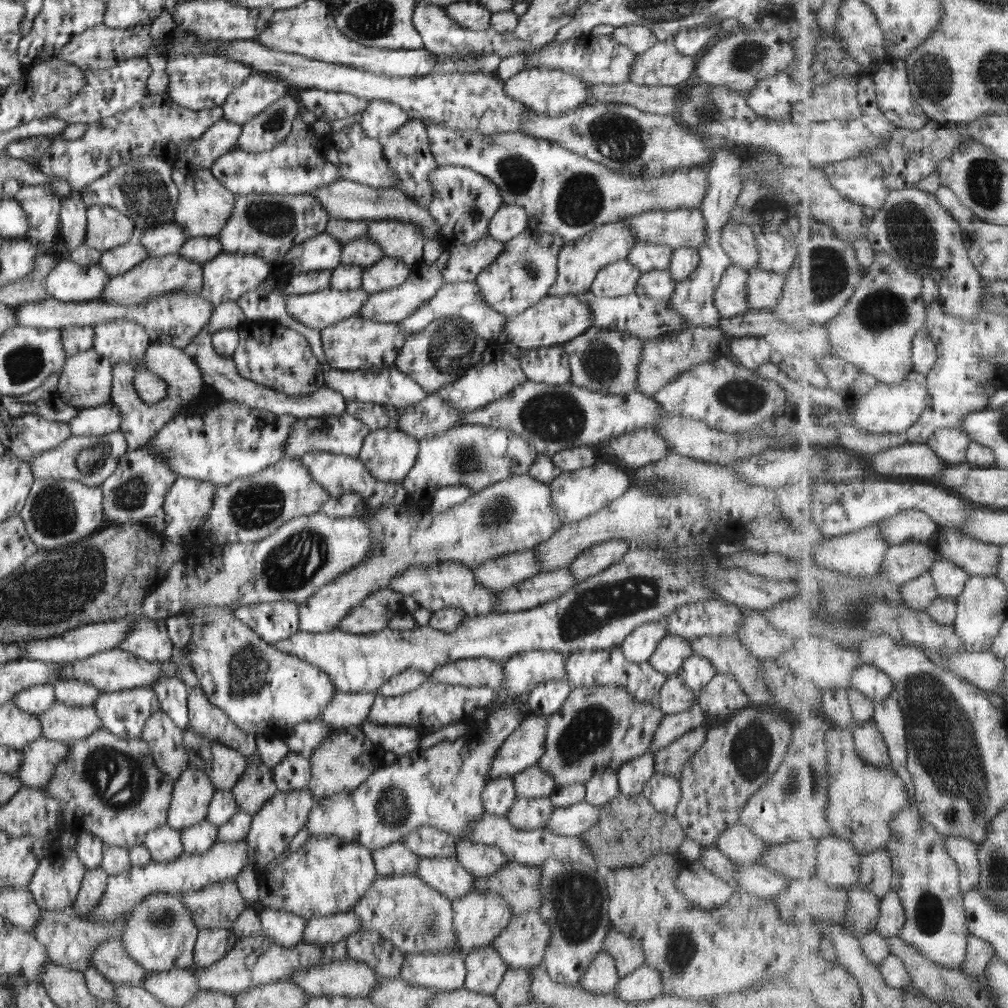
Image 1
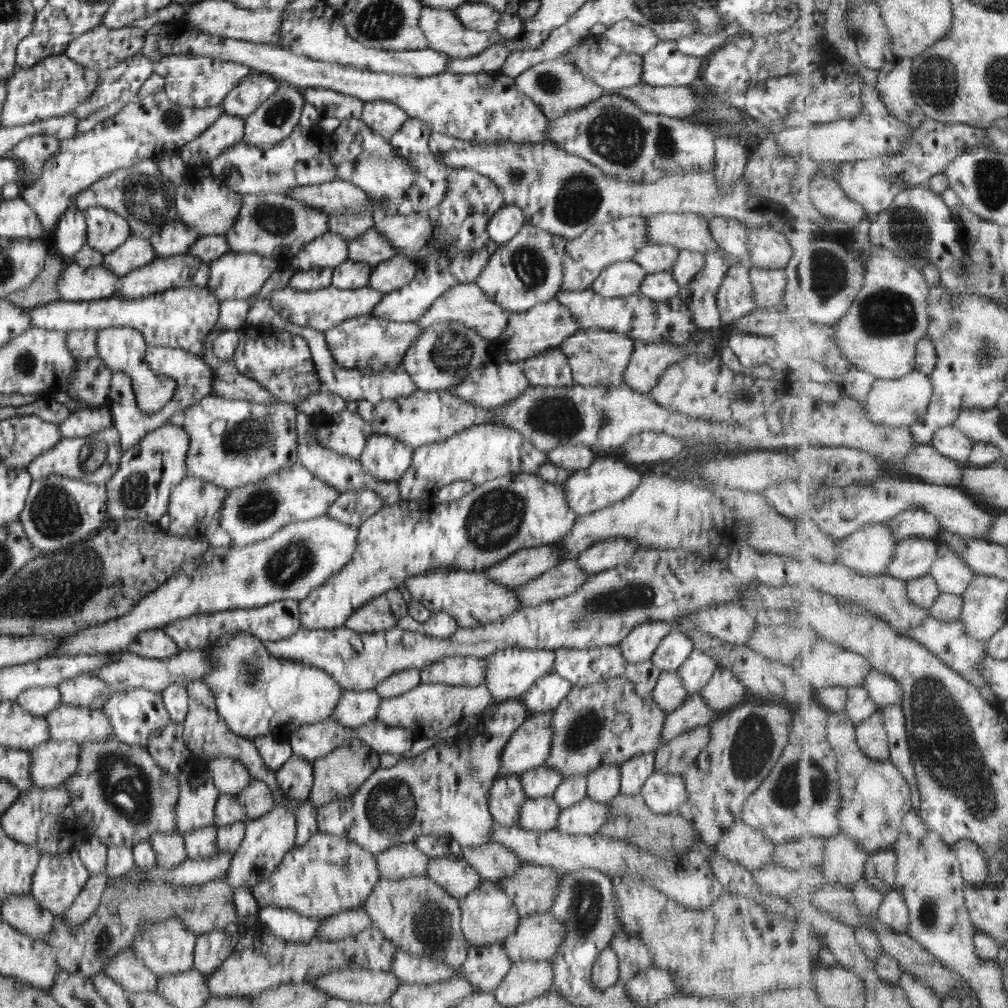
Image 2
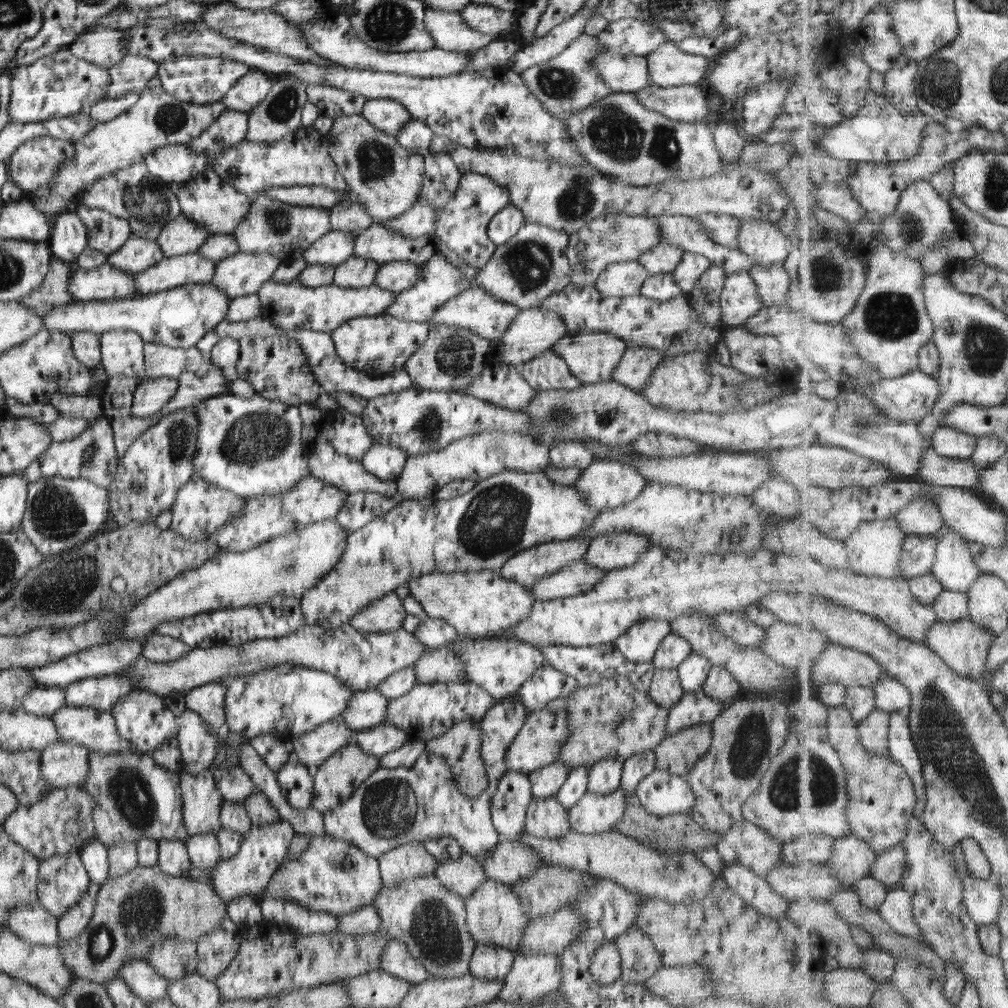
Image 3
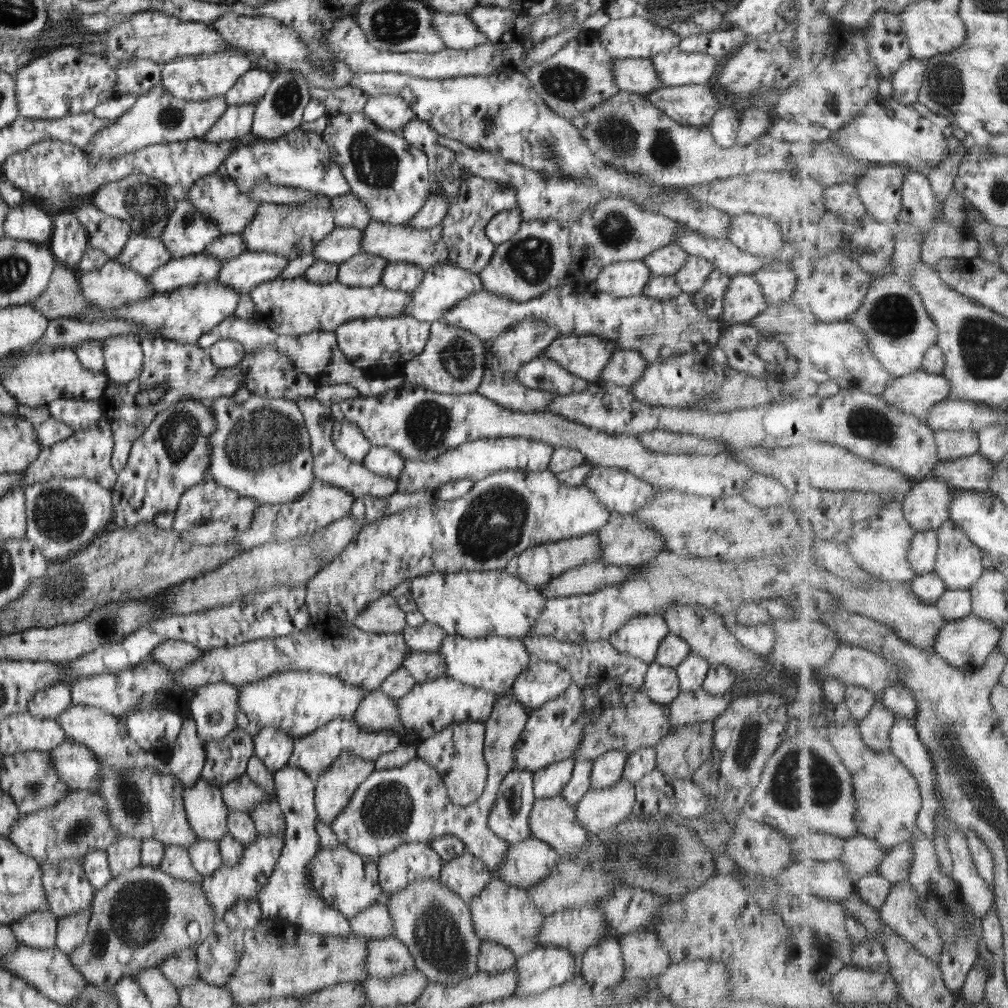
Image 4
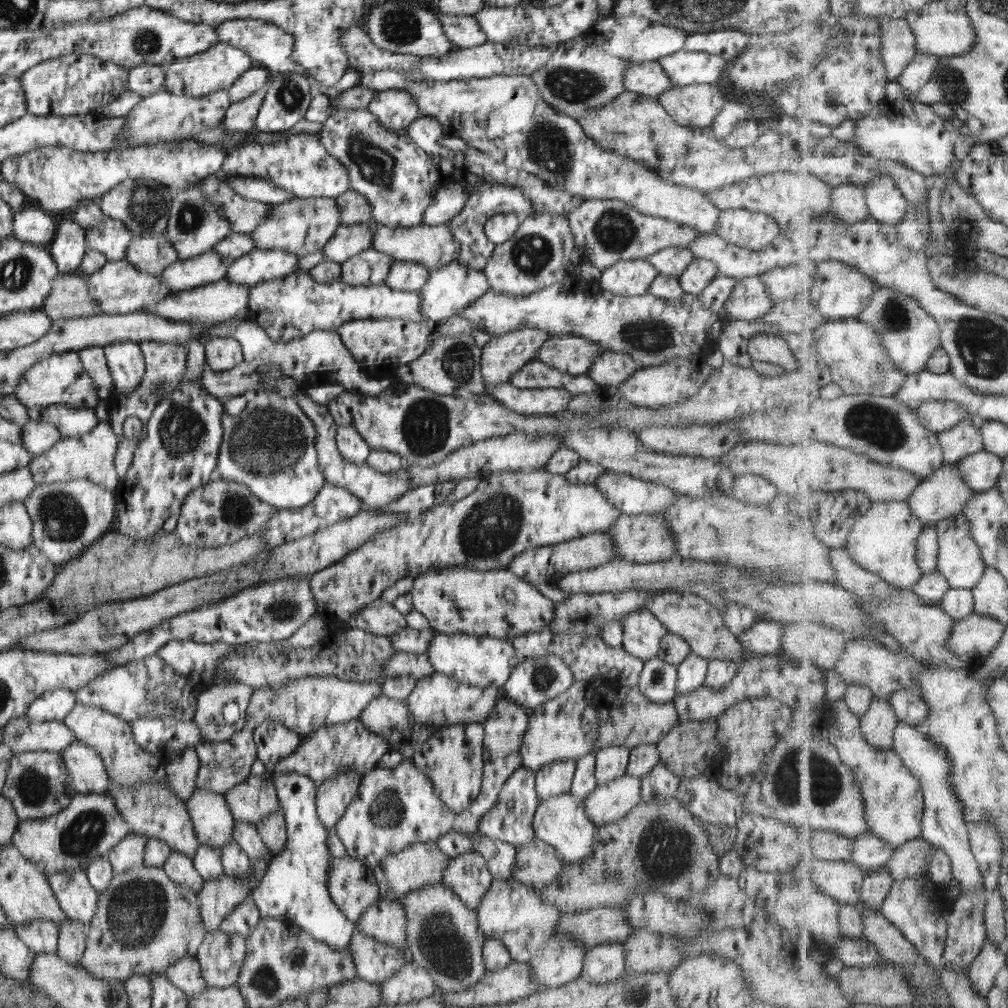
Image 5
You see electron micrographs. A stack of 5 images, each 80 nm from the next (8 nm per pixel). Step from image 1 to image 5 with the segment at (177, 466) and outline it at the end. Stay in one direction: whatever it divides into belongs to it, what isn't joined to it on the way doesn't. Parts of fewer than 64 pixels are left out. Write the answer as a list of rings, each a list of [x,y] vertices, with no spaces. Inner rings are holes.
[[[274,392],[249,395],[245,408],[237,416],[231,416],[223,409],[221,424],[222,439],[216,460],[215,477],[247,485],[261,502],[288,512],[295,512],[309,504],[324,485],[323,473],[317,466],[314,445],[316,430],[309,426],[308,418],[290,397],[280,397]]]

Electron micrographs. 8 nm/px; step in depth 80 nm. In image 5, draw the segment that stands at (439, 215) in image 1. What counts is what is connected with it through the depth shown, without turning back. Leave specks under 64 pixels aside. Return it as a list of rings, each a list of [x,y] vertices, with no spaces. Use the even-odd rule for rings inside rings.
[[[499,183],[469,185],[468,200],[464,202],[463,208],[458,214],[446,223],[454,239],[460,242],[459,255],[457,255],[456,261],[461,266],[481,271],[485,267],[489,255],[492,254],[489,242],[482,229],[484,222],[494,214],[515,213],[519,219],[522,219],[533,212],[534,208],[530,200],[523,196],[522,190],[517,187],[509,187]]]

